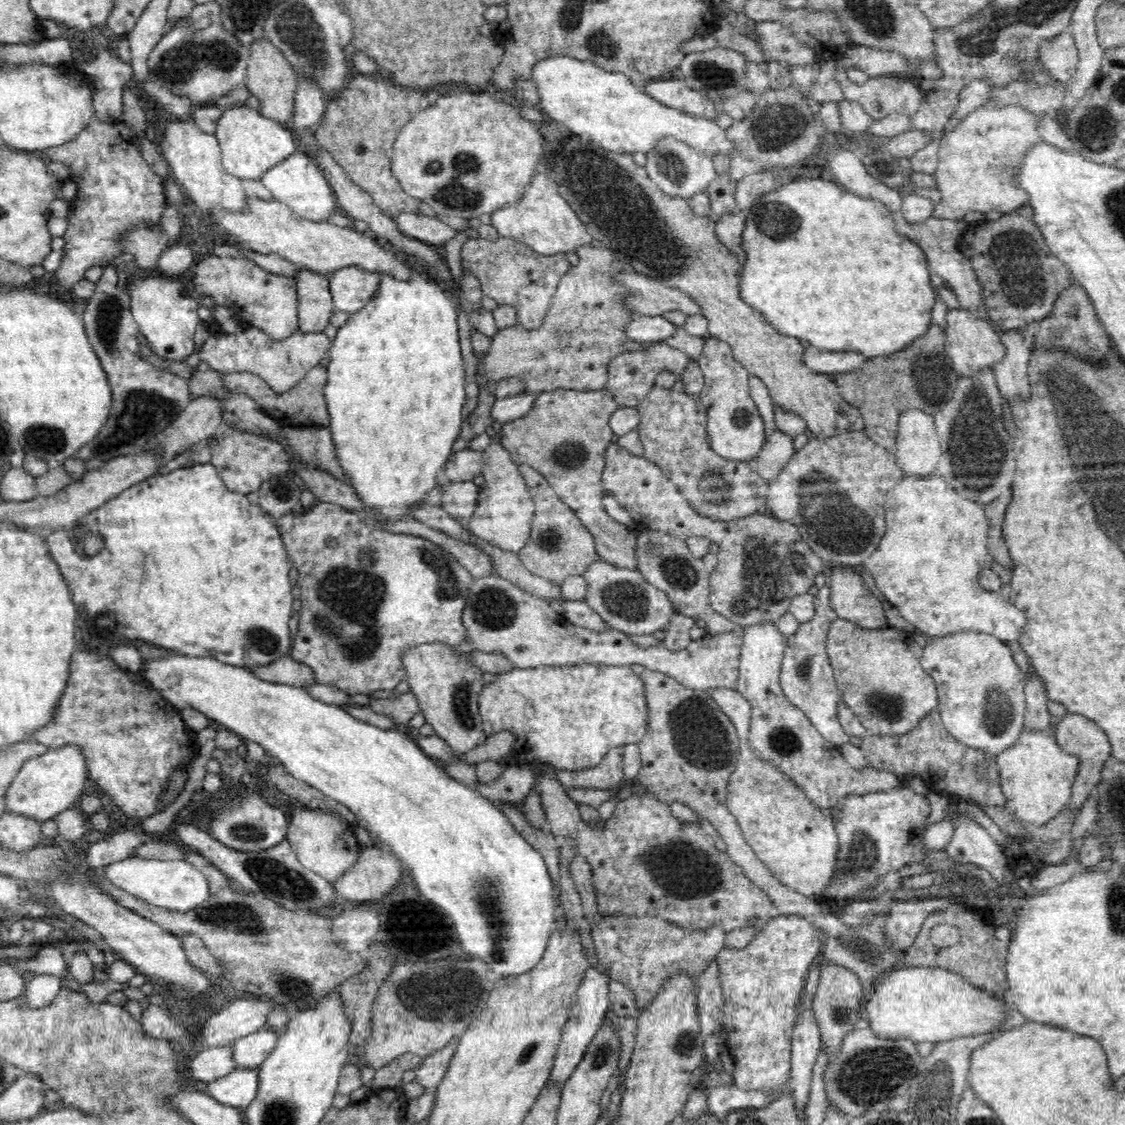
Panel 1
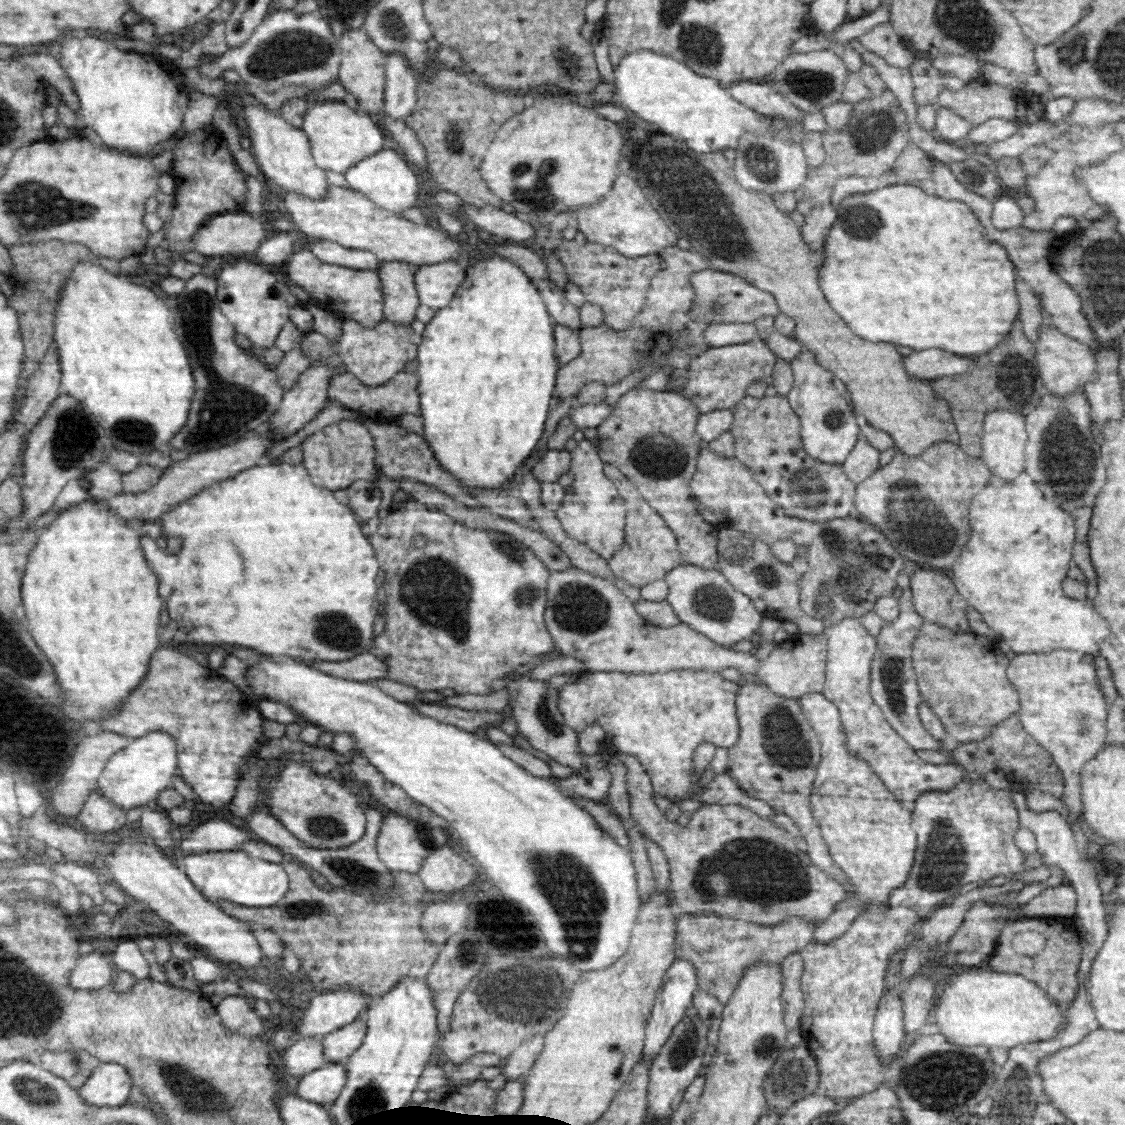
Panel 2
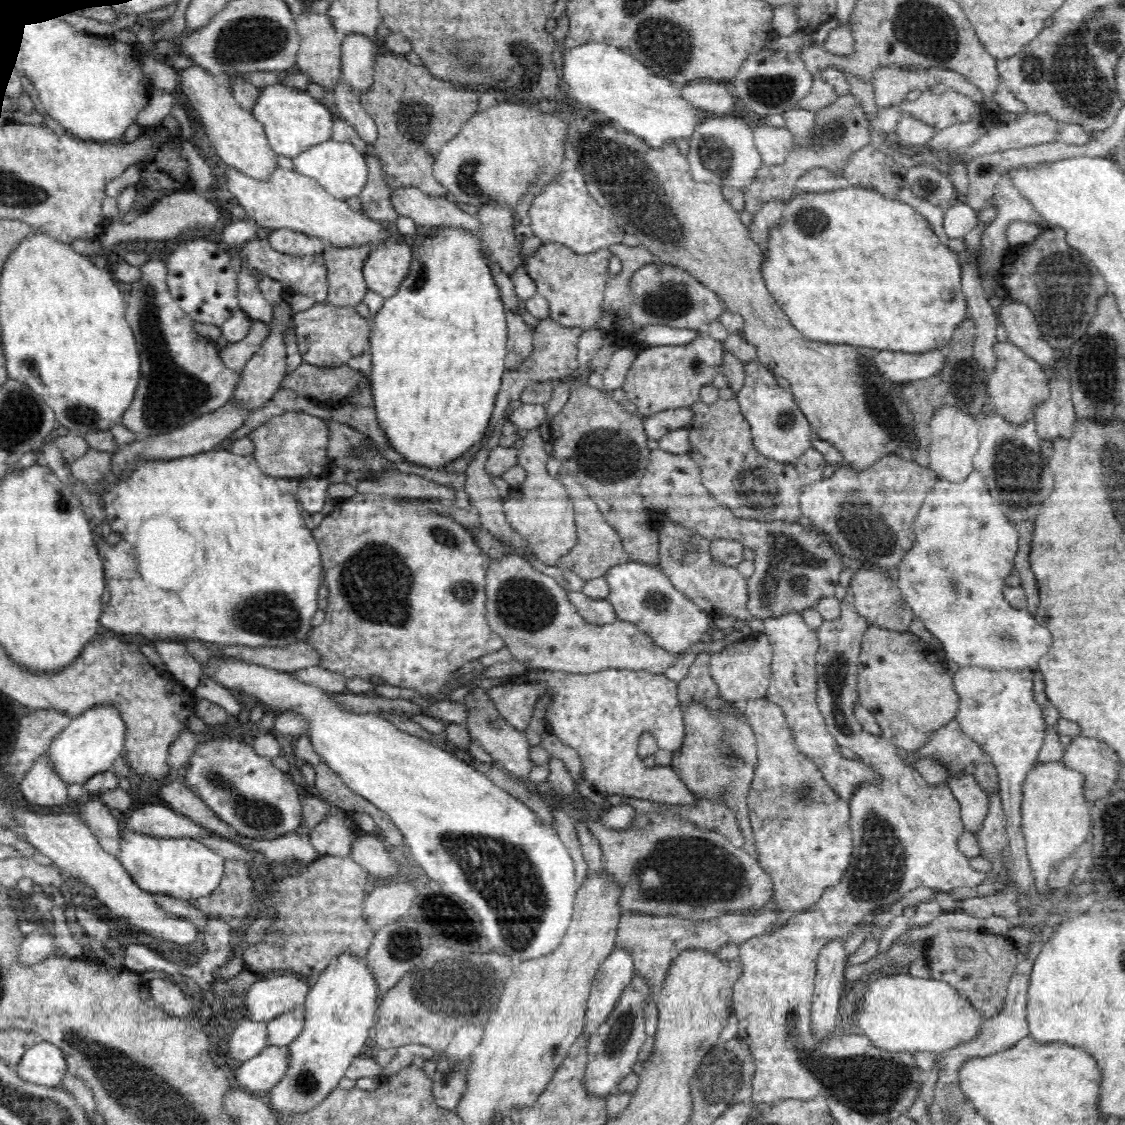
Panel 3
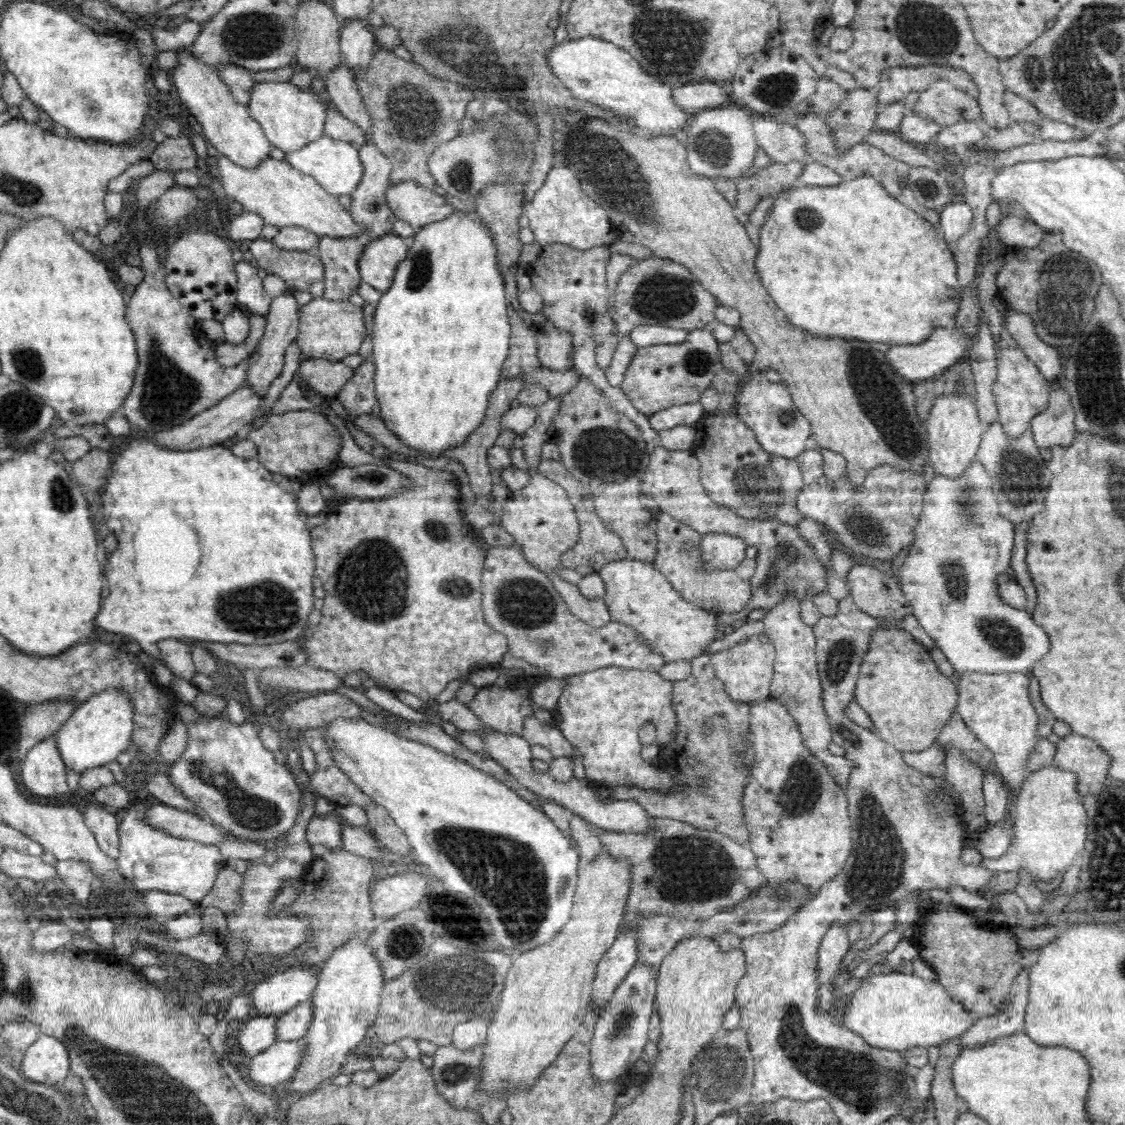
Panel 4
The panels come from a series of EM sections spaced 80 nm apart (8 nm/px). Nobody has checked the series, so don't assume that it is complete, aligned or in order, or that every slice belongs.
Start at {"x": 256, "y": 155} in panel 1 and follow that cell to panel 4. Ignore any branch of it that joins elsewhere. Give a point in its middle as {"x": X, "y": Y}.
{"x": 292, "y": 117}

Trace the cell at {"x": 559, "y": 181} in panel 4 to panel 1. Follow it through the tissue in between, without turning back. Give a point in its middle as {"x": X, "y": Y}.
{"x": 548, "y": 224}

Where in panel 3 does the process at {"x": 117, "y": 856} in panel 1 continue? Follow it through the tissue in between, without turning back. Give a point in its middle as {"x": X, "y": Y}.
{"x": 159, "y": 821}

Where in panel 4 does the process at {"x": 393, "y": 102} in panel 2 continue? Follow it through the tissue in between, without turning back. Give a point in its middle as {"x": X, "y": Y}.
{"x": 357, "y": 42}

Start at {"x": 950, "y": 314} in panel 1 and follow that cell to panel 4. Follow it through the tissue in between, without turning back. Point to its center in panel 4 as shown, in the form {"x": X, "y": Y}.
{"x": 1022, "y": 393}

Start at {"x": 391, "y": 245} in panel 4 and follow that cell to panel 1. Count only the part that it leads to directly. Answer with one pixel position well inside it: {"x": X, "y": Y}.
{"x": 352, "y": 290}

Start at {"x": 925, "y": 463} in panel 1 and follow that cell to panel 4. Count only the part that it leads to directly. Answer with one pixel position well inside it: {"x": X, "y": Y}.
{"x": 955, "y": 432}

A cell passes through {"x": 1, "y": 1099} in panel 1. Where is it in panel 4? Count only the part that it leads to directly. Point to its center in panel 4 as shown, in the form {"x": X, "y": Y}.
{"x": 47, "y": 1060}

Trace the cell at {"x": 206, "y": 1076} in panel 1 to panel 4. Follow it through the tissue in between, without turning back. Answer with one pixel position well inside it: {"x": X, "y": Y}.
{"x": 260, "y": 1033}

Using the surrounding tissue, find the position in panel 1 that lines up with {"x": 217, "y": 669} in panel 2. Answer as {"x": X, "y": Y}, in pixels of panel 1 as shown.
{"x": 131, "y": 672}

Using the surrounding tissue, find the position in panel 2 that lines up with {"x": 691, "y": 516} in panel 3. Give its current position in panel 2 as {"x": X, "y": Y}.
{"x": 744, "y": 515}

